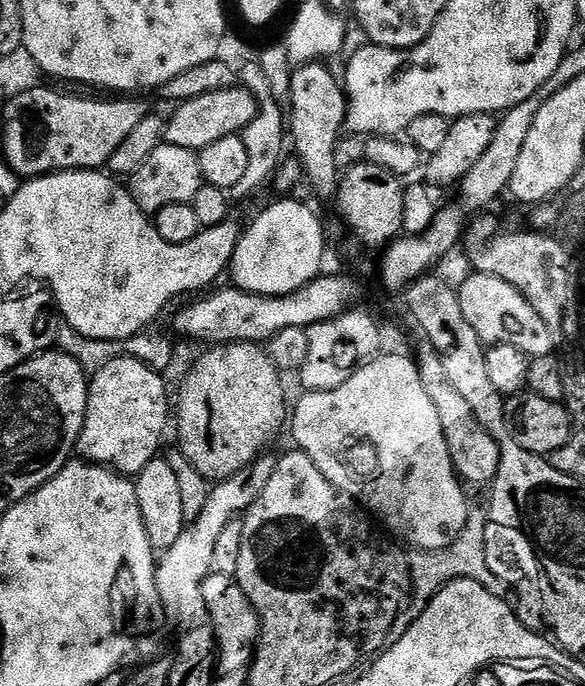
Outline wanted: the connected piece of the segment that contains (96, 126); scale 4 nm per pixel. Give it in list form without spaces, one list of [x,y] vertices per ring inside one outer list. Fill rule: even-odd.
[[[39,86],[29,92],[13,95],[11,99],[8,100],[10,102],[4,108],[4,148],[2,148],[2,154],[7,158],[8,164],[14,169],[17,176],[21,178],[33,178],[44,176],[51,172],[64,172],[68,169],[101,169],[107,165],[107,162],[113,156],[114,151],[126,140],[127,135],[134,130],[134,127],[138,126],[139,122],[142,122],[143,118],[151,115],[152,112],[152,108],[150,108],[148,103],[142,100],[136,100],[140,98],[114,98],[112,99],[114,101],[104,100],[100,102],[96,100],[97,98],[73,96],[67,91],[64,92],[51,92],[51,90],[45,88],[45,86]]]

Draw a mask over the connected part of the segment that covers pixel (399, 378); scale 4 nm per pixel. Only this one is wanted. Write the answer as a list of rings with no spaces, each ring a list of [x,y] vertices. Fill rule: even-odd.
[[[377,355],[367,364],[363,364],[346,382],[342,382],[338,390],[304,392],[301,397],[296,404],[296,409],[293,412],[291,409],[290,412],[290,428],[292,424],[292,436],[296,439],[295,447],[307,454],[314,462],[314,466],[318,466],[318,470],[322,470],[322,474],[326,474],[326,478],[330,478],[330,482],[338,486],[338,490],[342,490],[347,496],[354,497],[393,537],[399,538],[405,545],[413,544],[414,547],[420,548],[416,550],[421,553],[443,552],[445,548],[459,541],[467,526],[470,503],[468,504],[467,498],[464,497],[465,485],[457,476],[456,467],[450,458],[450,450],[442,430],[442,418],[438,418],[438,410],[434,410],[434,402],[430,402],[430,394],[426,394],[426,386],[422,386],[420,370],[416,367],[415,359],[411,355],[406,357]]]

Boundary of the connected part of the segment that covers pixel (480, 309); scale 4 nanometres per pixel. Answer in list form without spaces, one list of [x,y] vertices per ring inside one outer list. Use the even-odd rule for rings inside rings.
[[[477,271],[475,275],[466,277],[464,285],[459,285],[458,291],[462,302],[462,315],[470,321],[470,326],[478,333],[481,342],[486,346],[513,344],[518,346],[518,350],[522,350],[529,358],[553,355],[554,337],[550,326],[546,326],[546,322],[540,317],[538,310],[534,310],[534,306],[530,306],[528,299],[510,282],[506,282],[497,276],[491,276],[489,272]]]

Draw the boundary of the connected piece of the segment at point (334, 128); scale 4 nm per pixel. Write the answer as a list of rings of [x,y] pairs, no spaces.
[[[324,62],[297,67],[292,73],[293,128],[290,140],[296,143],[295,155],[306,180],[322,195],[331,197],[338,187],[338,169],[334,162],[334,146],[346,128],[348,101],[341,81]]]

